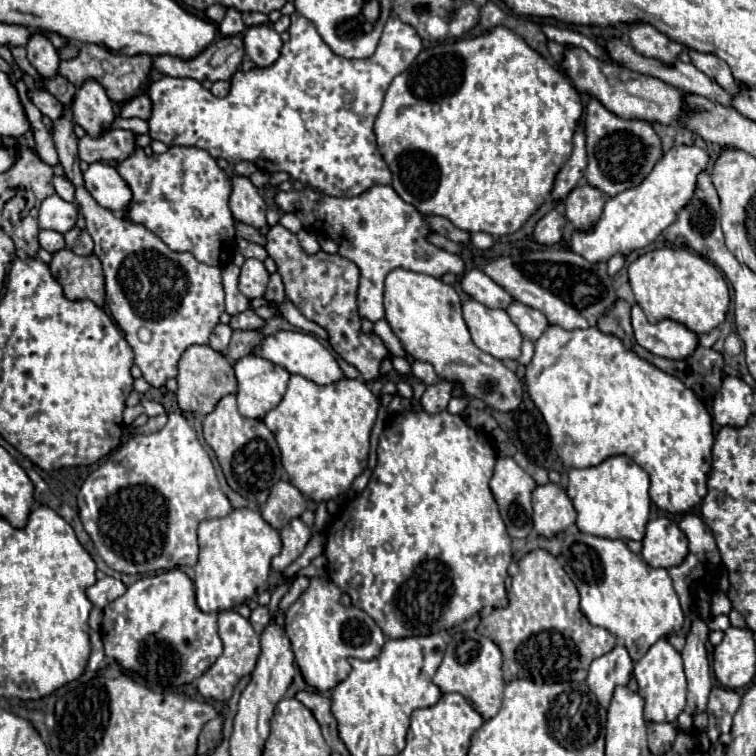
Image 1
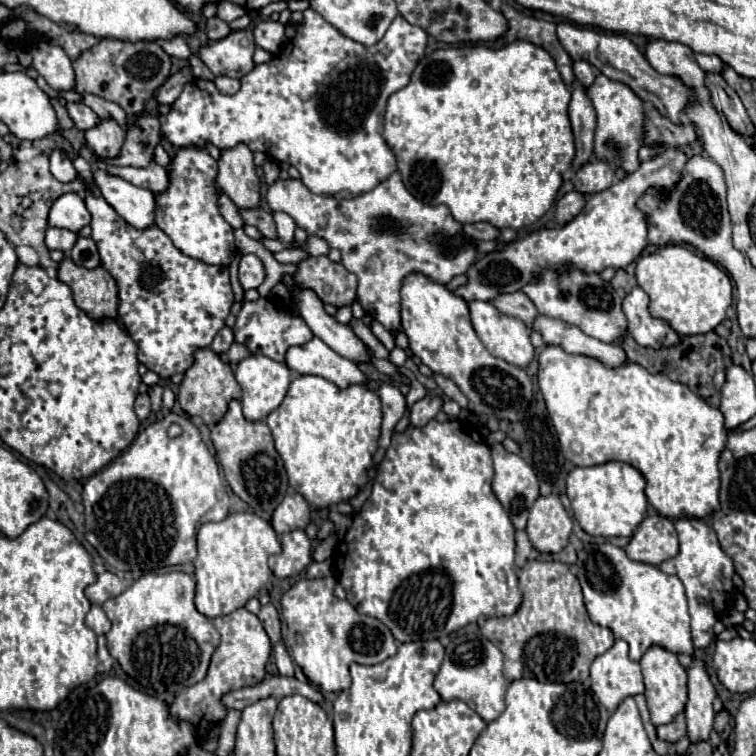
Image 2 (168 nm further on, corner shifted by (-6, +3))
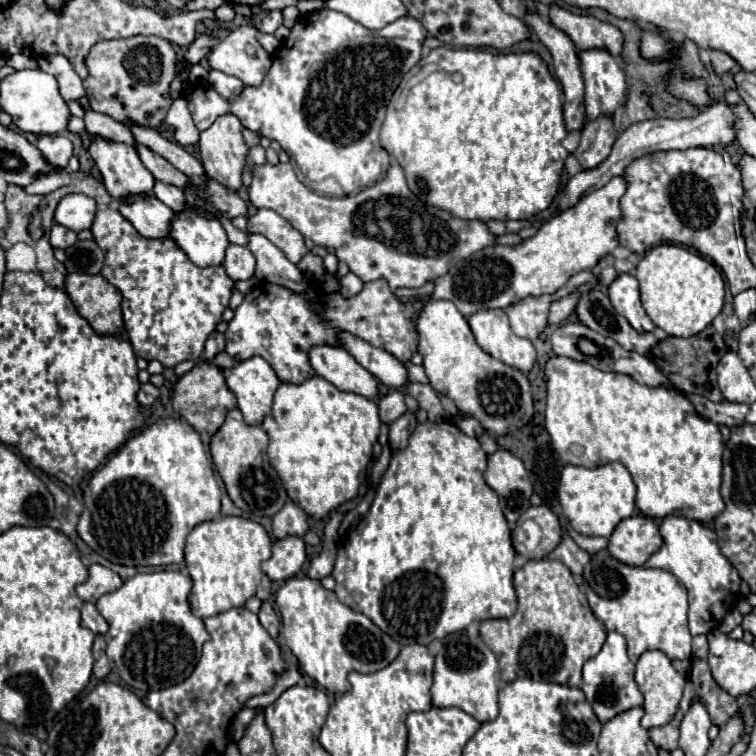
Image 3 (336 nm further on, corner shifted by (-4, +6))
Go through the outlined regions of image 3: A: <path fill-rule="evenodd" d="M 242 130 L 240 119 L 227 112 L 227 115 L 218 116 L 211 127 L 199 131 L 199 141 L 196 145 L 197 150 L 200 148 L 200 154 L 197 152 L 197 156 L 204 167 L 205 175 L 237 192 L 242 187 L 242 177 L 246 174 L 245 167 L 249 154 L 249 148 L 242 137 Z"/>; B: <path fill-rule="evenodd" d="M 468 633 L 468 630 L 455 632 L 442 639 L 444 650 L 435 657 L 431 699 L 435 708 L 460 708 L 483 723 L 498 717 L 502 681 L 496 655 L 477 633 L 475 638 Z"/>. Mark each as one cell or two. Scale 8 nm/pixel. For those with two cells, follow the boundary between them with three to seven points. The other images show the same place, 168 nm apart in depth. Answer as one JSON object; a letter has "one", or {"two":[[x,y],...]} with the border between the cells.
{"A":"one","B":"one"}

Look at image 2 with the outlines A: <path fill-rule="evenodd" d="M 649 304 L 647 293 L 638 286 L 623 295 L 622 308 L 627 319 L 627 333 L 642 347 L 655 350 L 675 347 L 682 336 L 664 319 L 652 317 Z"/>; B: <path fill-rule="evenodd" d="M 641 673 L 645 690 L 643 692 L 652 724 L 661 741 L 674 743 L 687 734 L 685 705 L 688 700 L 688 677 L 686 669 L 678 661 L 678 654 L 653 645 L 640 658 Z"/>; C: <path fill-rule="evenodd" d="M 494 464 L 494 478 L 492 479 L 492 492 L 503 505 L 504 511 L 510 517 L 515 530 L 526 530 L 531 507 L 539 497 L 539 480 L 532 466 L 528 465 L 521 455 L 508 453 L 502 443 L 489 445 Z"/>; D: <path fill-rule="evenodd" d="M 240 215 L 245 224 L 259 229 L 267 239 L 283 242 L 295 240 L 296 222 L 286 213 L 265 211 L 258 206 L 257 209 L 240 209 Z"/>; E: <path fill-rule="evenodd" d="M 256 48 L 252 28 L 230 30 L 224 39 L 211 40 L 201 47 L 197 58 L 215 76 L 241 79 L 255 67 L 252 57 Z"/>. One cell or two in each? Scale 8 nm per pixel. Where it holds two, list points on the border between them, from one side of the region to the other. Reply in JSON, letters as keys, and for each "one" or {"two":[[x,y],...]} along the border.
{"A":"one","B":{"two":[[682,712],[669,722],[655,726]]},"C":"one","D":{"two":[[273,212],[272,218],[278,239]]},"E":"one"}

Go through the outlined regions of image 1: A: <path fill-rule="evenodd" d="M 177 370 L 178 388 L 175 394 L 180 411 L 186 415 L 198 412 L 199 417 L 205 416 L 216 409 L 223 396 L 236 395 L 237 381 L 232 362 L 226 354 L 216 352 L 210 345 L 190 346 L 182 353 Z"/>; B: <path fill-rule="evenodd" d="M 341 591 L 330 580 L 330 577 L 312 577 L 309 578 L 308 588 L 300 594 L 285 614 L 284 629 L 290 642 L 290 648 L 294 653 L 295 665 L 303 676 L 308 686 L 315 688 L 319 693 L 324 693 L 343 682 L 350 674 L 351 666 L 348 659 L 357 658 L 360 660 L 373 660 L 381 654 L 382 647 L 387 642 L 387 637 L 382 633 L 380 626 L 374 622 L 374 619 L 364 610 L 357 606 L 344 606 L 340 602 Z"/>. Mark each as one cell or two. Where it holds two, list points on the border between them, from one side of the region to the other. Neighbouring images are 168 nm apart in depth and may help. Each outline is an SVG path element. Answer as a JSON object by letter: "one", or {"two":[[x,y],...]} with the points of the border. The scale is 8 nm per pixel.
{"A":"one","B":"one"}

